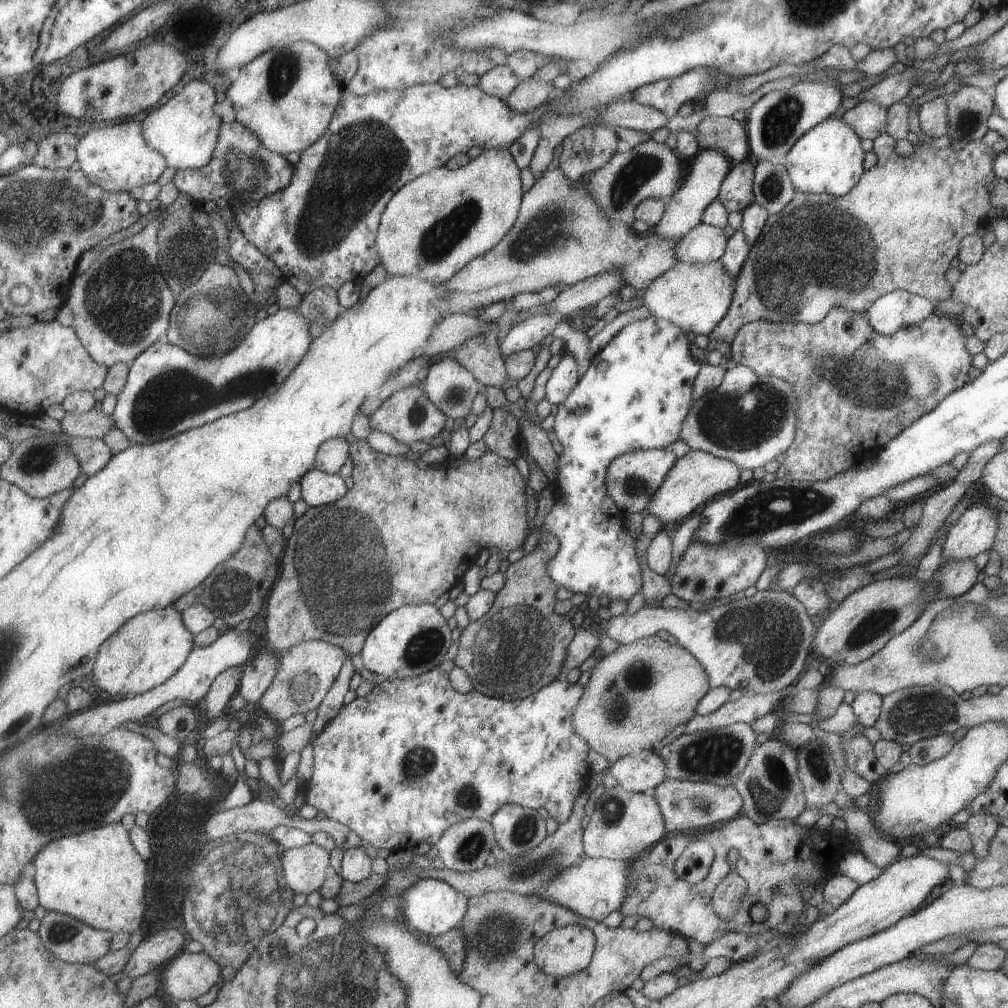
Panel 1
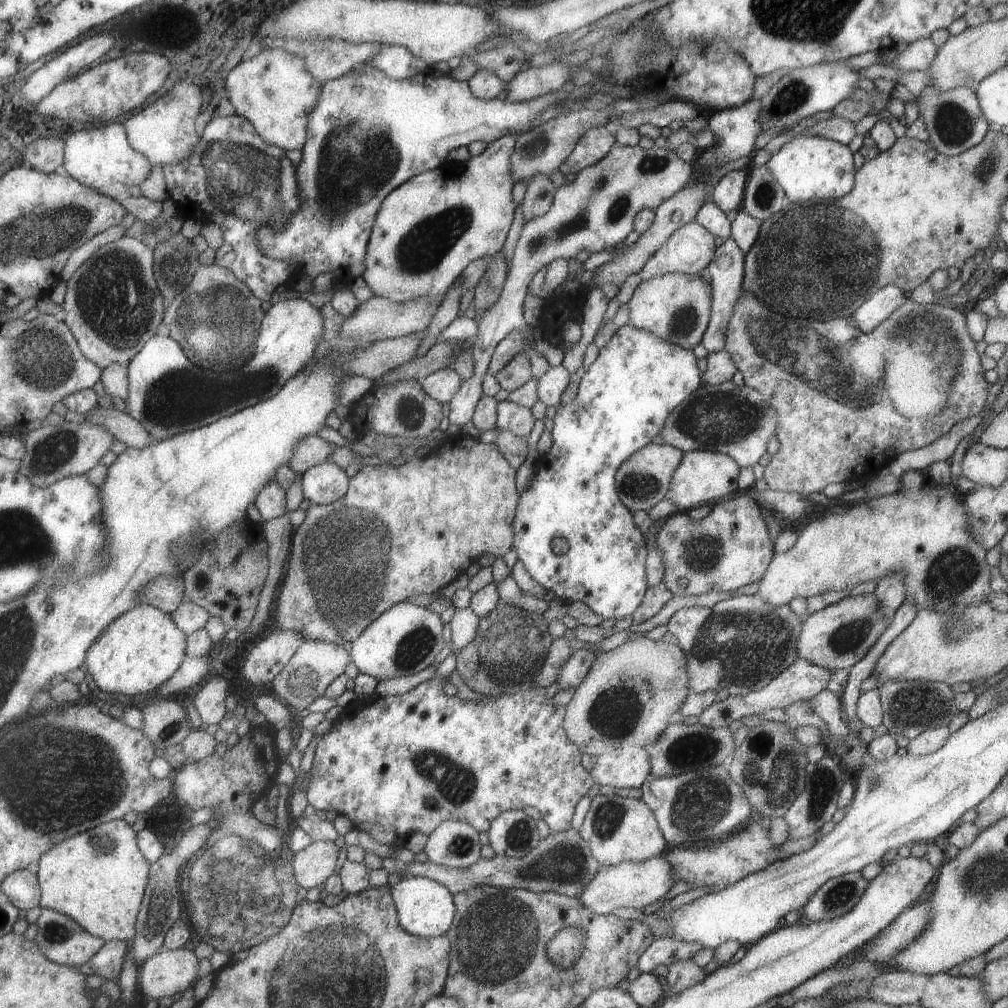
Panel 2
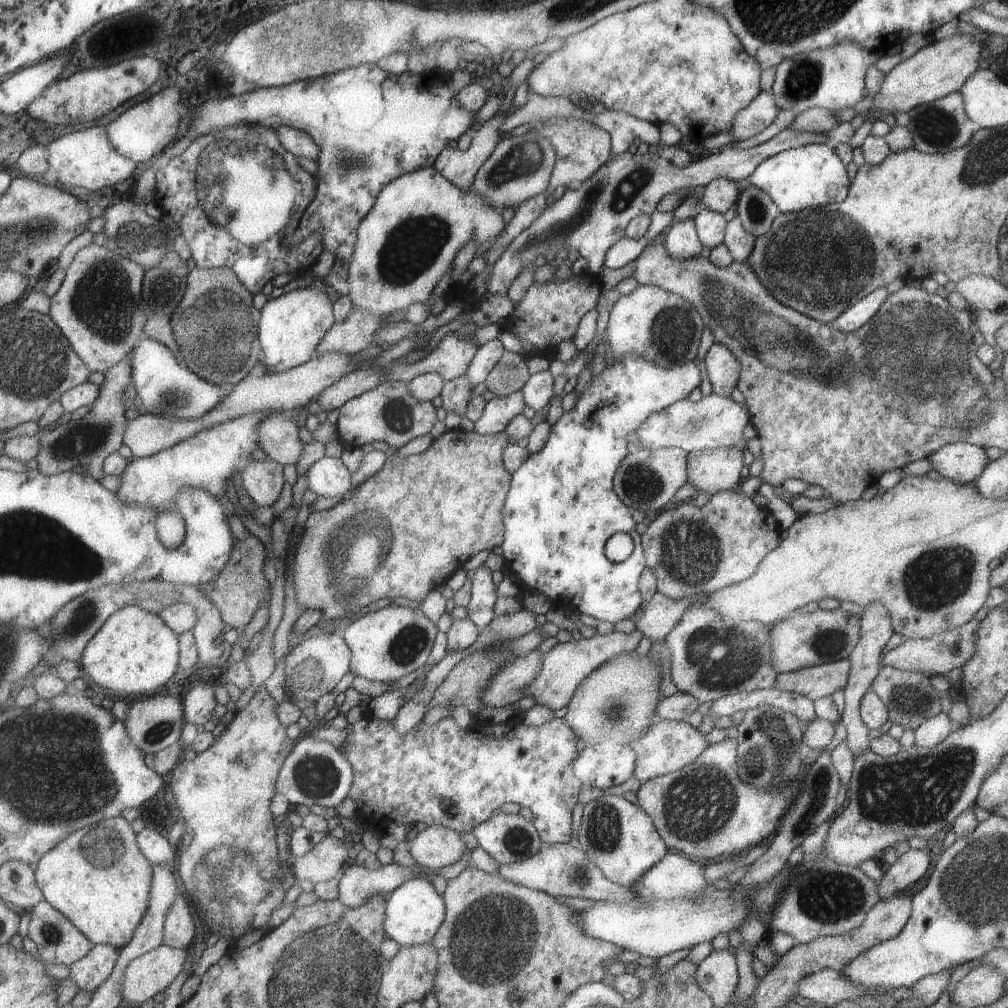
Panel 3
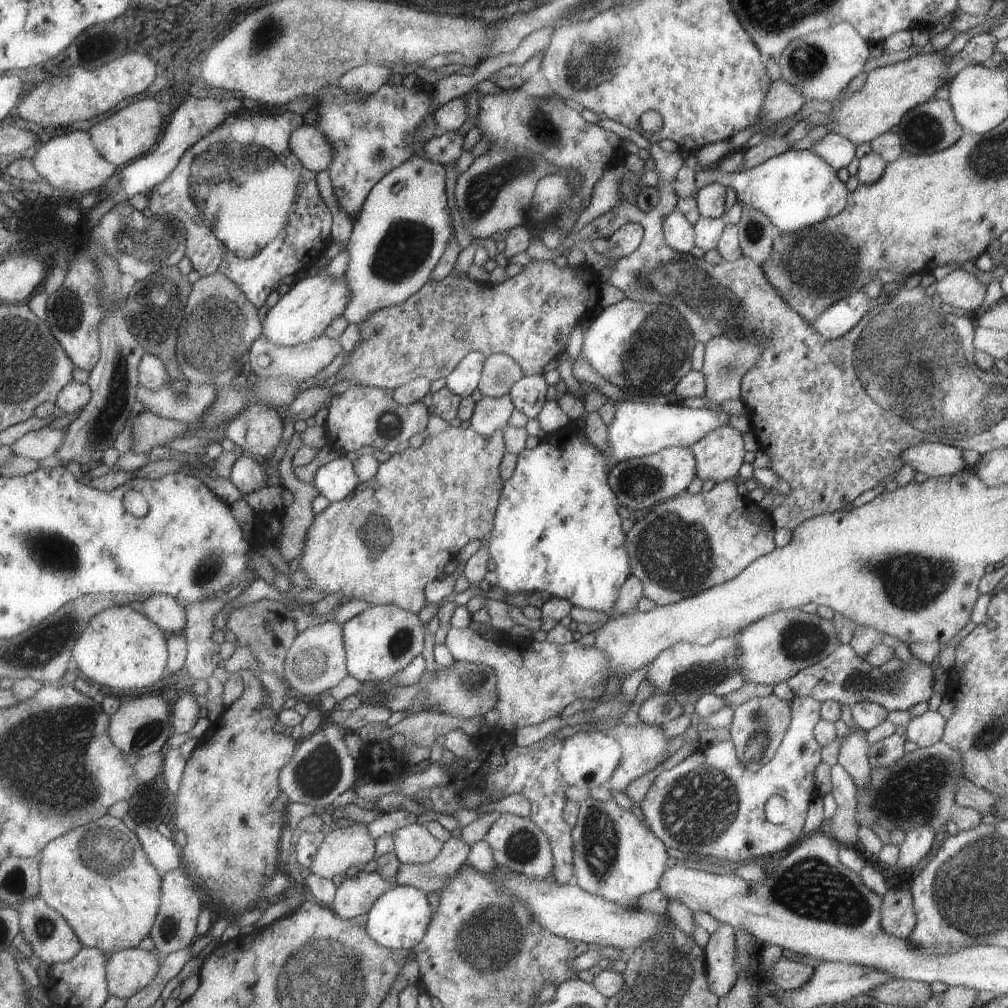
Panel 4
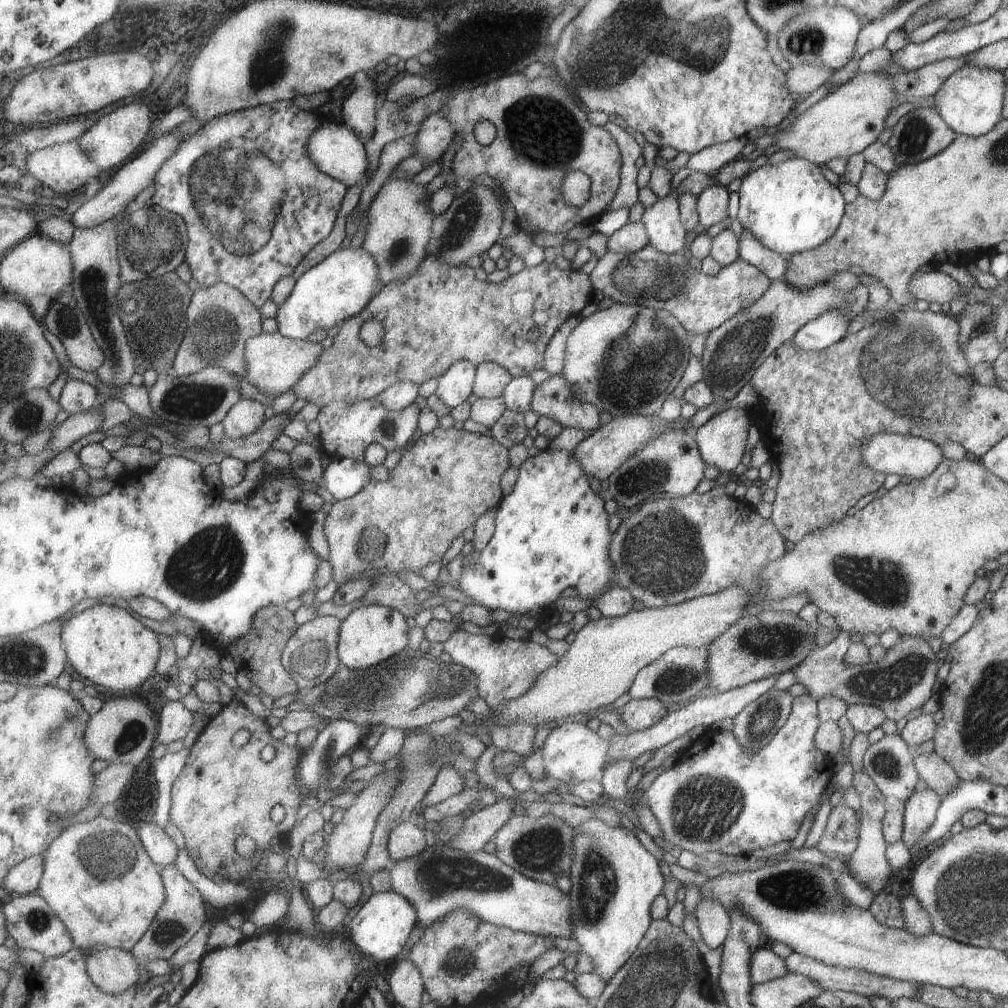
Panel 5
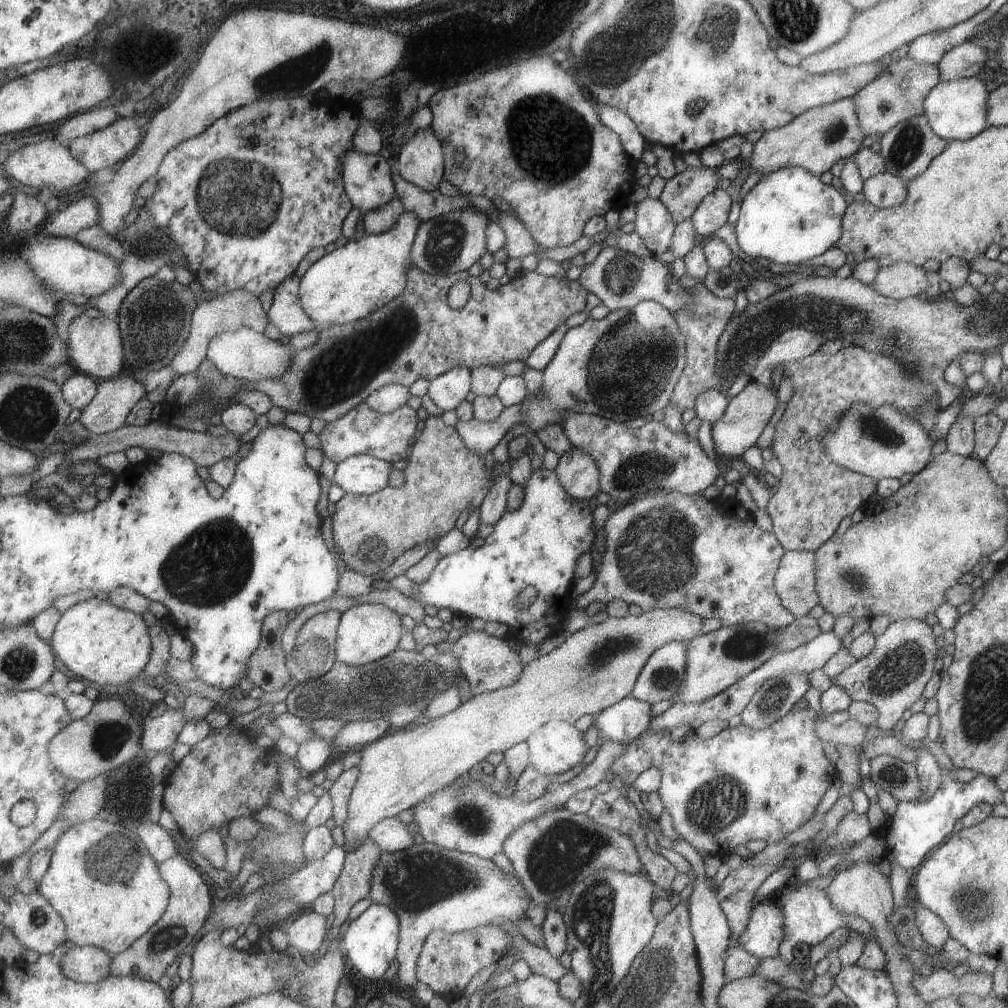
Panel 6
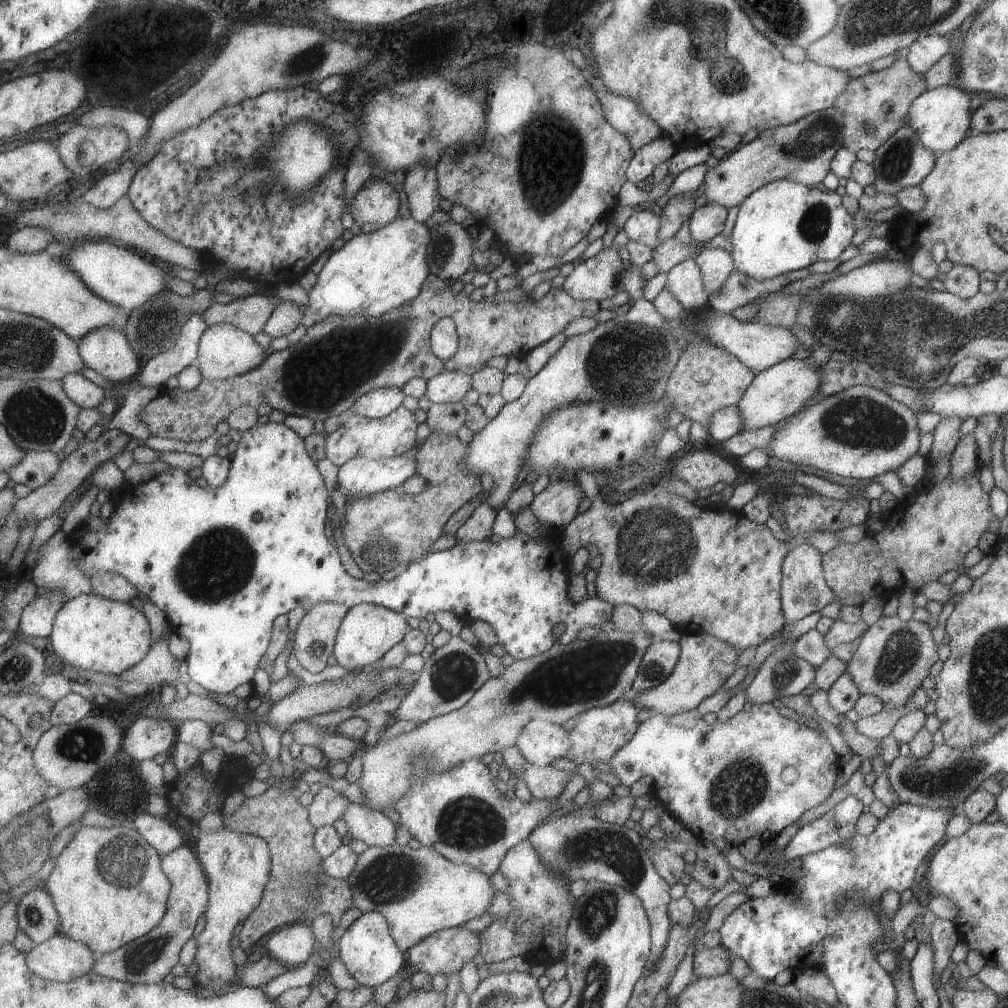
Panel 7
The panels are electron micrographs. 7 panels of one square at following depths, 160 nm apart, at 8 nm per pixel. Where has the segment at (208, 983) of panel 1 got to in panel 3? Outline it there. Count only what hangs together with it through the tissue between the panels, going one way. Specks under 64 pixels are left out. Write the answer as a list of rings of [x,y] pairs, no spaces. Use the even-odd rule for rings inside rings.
[[[165,944],[137,957],[126,970],[125,1005],[140,1006],[163,992],[185,970],[187,960],[189,950]]]

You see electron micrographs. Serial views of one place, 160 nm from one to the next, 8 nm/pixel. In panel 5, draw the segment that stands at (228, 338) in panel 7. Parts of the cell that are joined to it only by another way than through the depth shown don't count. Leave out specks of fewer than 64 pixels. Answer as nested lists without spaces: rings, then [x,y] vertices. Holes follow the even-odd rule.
[[[278,331],[251,337],[246,343],[247,383],[255,388],[264,400],[270,401],[295,387],[306,372],[317,366],[326,350],[320,343],[308,339],[292,339]]]

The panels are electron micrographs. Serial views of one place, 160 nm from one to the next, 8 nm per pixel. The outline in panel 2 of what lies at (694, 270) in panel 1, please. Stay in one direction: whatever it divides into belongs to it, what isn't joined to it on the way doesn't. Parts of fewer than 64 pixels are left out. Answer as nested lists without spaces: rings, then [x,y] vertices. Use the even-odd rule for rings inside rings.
[[[665,273],[642,280],[628,300],[627,325],[649,331],[662,341],[692,349],[702,339],[710,317],[712,286],[699,274]]]

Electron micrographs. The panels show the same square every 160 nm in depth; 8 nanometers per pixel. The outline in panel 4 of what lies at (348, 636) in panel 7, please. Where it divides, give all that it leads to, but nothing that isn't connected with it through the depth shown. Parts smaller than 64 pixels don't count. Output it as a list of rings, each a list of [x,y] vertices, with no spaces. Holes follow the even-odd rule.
[[[375,605],[362,613],[354,611],[343,625],[349,672],[364,683],[388,681],[425,650],[426,624],[417,613],[397,605]]]

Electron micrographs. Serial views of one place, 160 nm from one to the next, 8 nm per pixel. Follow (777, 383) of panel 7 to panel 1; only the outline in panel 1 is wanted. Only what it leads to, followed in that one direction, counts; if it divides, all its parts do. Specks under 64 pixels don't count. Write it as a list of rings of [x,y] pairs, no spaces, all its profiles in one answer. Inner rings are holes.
[[[691,449],[687,454],[676,459],[673,466],[669,467],[665,478],[652,494],[650,501],[646,502],[642,516],[651,514],[656,516],[664,527],[667,522],[679,522],[701,506],[701,502],[709,500],[715,494],[723,494],[740,486],[740,468],[734,462],[714,457],[712,454]]]

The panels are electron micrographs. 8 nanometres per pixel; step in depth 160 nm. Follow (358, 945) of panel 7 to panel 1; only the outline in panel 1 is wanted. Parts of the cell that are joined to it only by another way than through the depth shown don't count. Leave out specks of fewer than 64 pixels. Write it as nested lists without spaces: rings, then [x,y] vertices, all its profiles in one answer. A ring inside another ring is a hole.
[[[419,878],[416,882],[407,883],[405,892],[399,896],[399,902],[403,906],[403,913],[408,921],[421,933],[430,937],[441,936],[451,929],[462,926],[469,908],[469,899],[466,894],[453,888],[452,884],[441,879]]]

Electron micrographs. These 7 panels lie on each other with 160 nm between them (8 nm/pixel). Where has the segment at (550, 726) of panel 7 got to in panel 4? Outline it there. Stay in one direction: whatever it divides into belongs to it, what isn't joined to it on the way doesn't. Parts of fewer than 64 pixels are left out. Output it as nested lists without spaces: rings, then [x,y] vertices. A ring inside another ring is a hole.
[[[597,730],[593,732],[577,732],[571,737],[565,737],[562,741],[564,743],[557,764],[565,782],[576,788],[584,787],[589,790],[600,784],[606,786],[620,759],[621,750],[619,744],[609,735]]]

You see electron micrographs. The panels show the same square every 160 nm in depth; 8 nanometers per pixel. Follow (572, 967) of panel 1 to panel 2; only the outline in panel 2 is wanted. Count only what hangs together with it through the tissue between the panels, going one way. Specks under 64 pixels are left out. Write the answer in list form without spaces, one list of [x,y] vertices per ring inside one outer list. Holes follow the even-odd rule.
[[[574,926],[561,929],[547,944],[547,956],[561,969],[568,969],[582,952],[584,932]]]

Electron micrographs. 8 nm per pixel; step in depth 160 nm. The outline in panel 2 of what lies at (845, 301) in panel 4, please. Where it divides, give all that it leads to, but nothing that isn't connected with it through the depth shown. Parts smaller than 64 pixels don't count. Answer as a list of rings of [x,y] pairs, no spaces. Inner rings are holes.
[[[891,284],[885,285],[871,298],[861,303],[855,310],[853,318],[857,320],[858,327],[864,333],[868,333],[879,326],[901,303],[905,302],[905,299],[900,288]]]

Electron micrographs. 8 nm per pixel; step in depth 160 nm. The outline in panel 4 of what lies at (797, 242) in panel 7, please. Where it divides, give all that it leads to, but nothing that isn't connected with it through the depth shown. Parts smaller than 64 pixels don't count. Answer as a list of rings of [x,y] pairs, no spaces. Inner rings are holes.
[[[789,148],[738,173],[722,173],[717,167],[696,170],[695,191],[713,182],[731,186],[736,192],[737,202],[741,206],[752,206],[764,214],[779,234],[796,233],[824,218],[834,217],[843,210],[849,194],[845,183],[837,177],[836,171],[809,149]]]

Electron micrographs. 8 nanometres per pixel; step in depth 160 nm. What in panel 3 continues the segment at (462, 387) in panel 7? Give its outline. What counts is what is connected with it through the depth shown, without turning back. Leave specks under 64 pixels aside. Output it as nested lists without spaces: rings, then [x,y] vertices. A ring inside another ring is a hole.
[[[503,337],[493,339],[479,346],[477,356],[471,363],[467,375],[475,385],[479,383],[485,384],[487,378],[489,378],[489,375],[506,352],[507,348]]]

